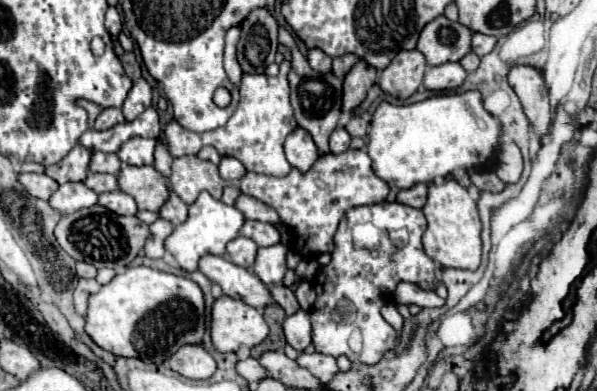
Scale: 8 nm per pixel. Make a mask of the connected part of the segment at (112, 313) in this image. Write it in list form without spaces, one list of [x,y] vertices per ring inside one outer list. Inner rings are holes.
[[[146,266],[118,272],[96,294],[88,296],[86,334],[104,350],[160,364],[180,346],[198,344],[204,336],[204,296],[196,282]]]

